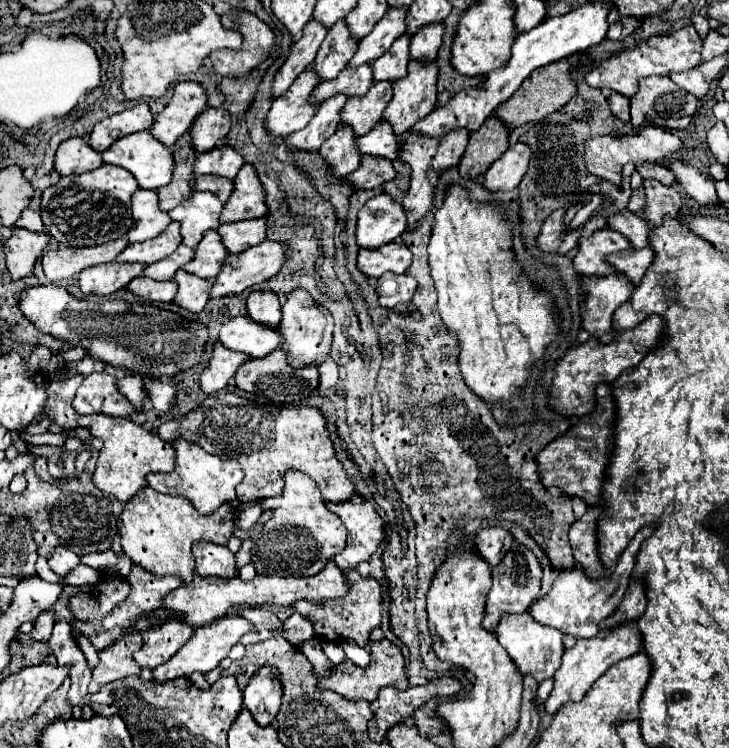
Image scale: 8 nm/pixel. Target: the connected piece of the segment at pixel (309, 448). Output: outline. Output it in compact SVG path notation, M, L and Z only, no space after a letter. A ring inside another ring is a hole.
M211 394L199 408L187 414L185 420L171 420L159 426L157 436L165 442L173 442L177 438L183 438L187 442L193 442L207 450L209 454L217 454L221 458L237 460L245 472L243 482L237 486L237 500L251 500L251 498L271 498L283 494L283 474L287 470L299 470L313 478L325 500L329 502L341 502L355 496L355 480L347 476L345 466L337 460L335 446L327 432L327 420L319 408L273 408L273 406L257 406L255 402L249 402L247 398L241 398L237 394Z

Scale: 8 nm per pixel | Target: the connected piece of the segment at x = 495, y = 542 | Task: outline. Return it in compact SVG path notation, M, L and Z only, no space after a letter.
M493 526L479 530L477 536L473 538L473 544L477 554L481 554L489 562L489 566L497 566L501 562L501 556L505 556L505 552L511 548L513 536L509 530Z

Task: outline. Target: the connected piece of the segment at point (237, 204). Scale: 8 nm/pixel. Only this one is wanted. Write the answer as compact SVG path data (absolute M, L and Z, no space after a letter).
M245 164L235 178L233 196L227 200L221 212L221 222L237 222L249 218L261 218L267 214L265 188L253 168L253 164Z

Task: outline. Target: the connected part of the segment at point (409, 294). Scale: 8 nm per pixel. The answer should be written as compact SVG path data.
M386 272L377 280L376 292L379 304L385 308L395 308L401 302L409 302L415 294L415 288L417 280L413 280L413 276Z

